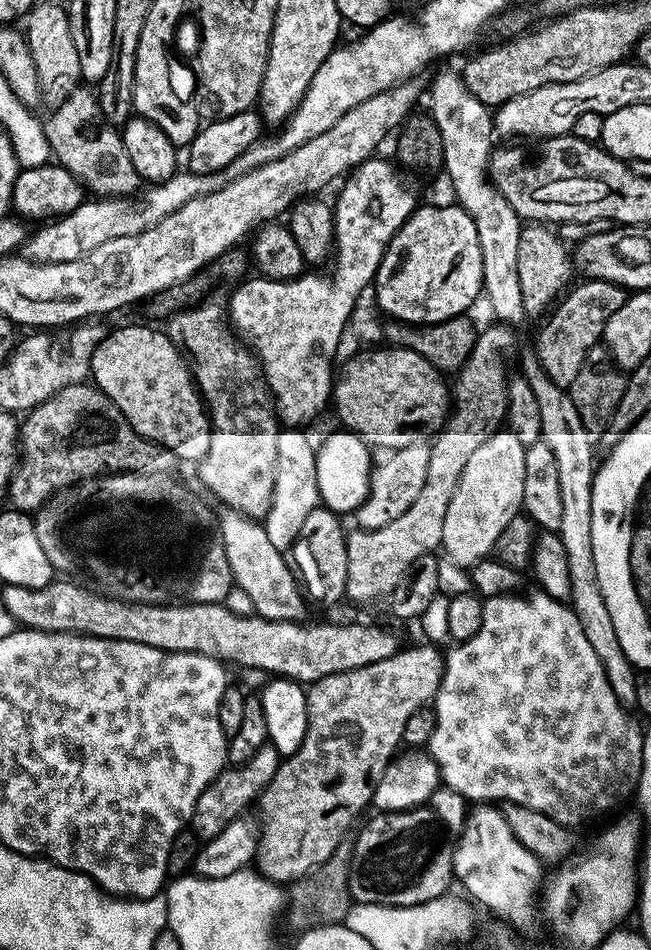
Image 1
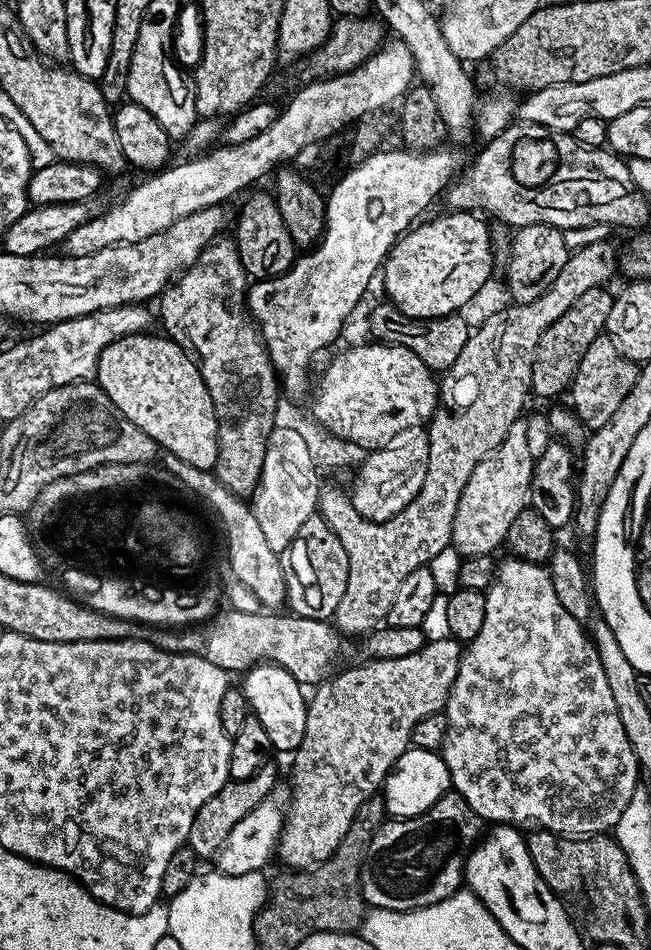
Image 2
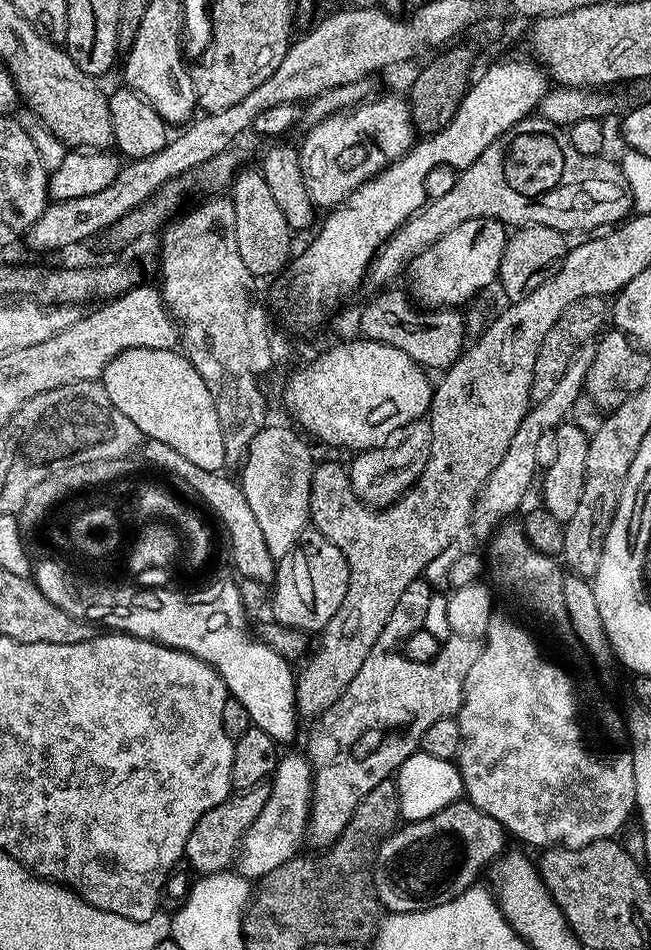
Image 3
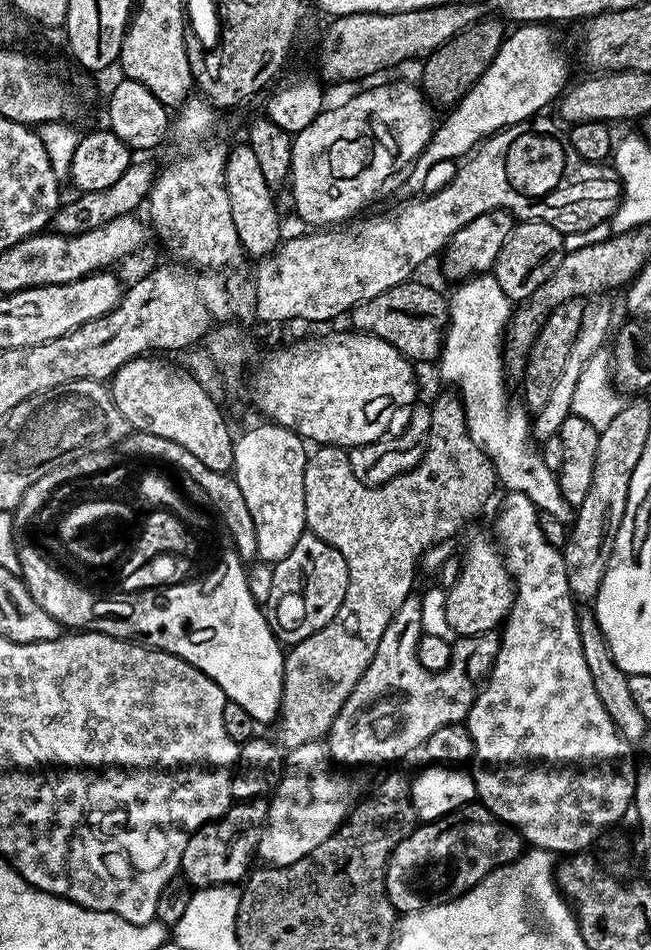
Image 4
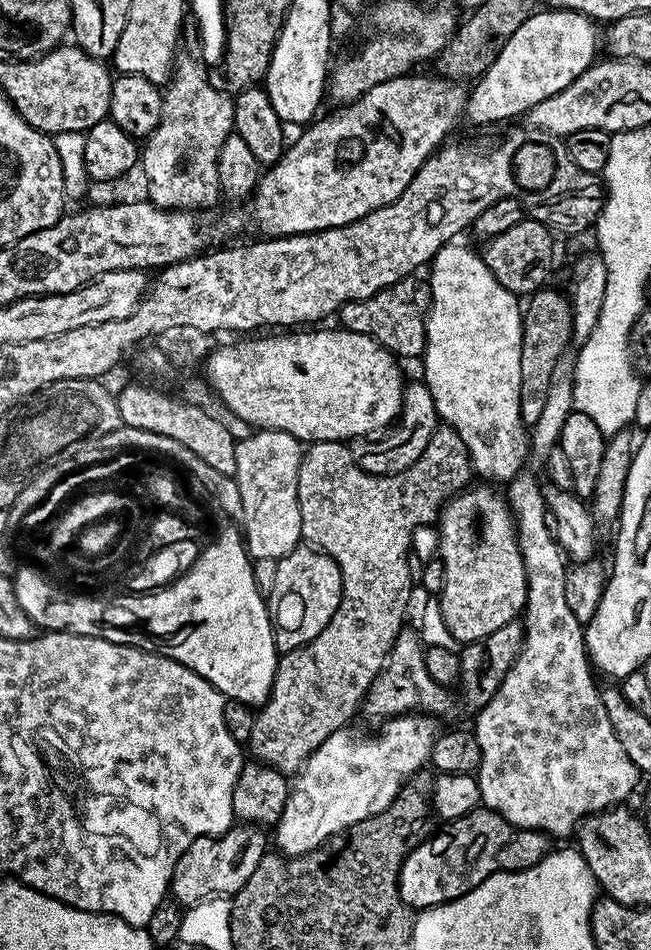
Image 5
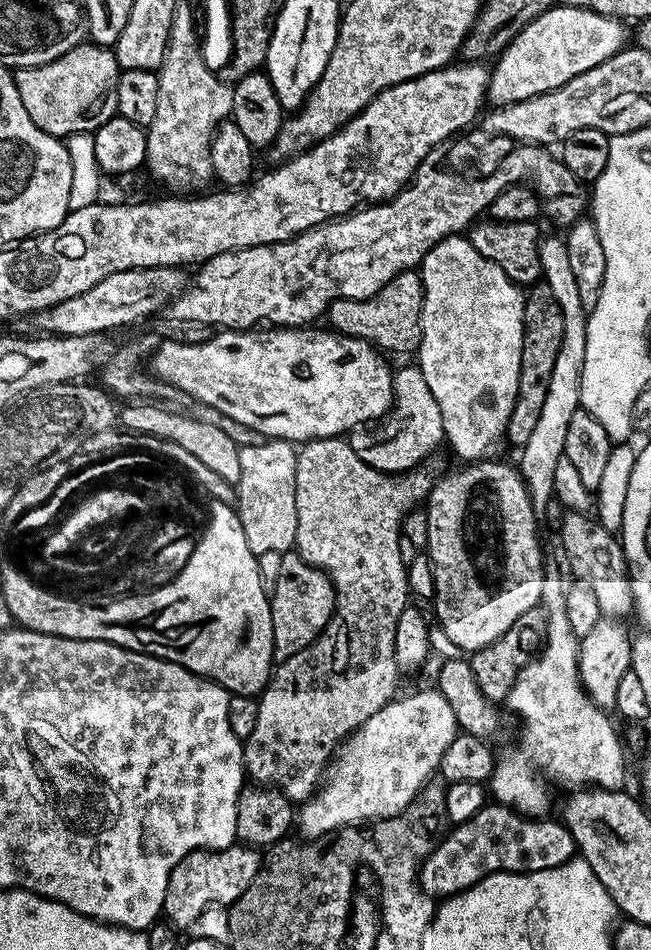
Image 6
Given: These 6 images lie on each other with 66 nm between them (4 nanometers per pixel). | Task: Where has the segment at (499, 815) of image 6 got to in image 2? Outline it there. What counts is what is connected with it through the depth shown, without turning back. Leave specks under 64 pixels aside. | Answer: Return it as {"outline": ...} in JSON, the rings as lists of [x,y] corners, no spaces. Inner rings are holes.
{"outline":[[[454,790],[447,792],[430,810],[414,818],[398,820],[385,819],[374,834],[368,852],[364,856],[364,869],[360,871],[360,889],[365,905],[372,908],[385,908],[395,912],[409,912],[414,909],[442,904],[446,898],[457,895],[464,884],[464,863],[482,836],[482,821],[478,813],[470,810],[466,798]]]}

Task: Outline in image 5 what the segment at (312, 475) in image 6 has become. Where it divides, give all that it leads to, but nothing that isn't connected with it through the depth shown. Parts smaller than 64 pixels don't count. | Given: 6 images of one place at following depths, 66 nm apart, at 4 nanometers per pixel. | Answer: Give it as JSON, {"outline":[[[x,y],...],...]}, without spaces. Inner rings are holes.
{"outline":[[[442,424],[432,431],[432,436],[427,442],[422,454],[416,461],[403,470],[392,471],[387,475],[372,475],[364,472],[359,465],[354,462],[353,453],[347,452],[343,443],[335,440],[322,440],[312,442],[307,445],[306,451],[303,453],[300,469],[298,470],[298,506],[302,514],[302,537],[309,545],[315,546],[320,551],[325,552],[330,558],[334,558],[334,562],[340,568],[342,574],[342,598],[338,610],[334,614],[334,618],[330,618],[330,622],[326,626],[326,630],[322,630],[322,634],[318,634],[318,638],[314,638],[308,644],[302,645],[300,648],[294,649],[292,652],[283,653],[279,657],[276,665],[276,677],[274,678],[274,686],[268,695],[268,701],[259,705],[256,712],[256,721],[254,722],[254,734],[250,741],[250,749],[257,761],[262,764],[268,764],[271,768],[285,774],[295,774],[303,768],[304,763],[310,758],[310,754],[314,754],[314,750],[318,750],[318,746],[322,746],[322,742],[326,742],[326,738],[330,738],[330,734],[341,731],[345,727],[344,724],[351,718],[355,712],[361,711],[364,697],[367,696],[372,684],[380,677],[380,671],[388,663],[388,655],[396,641],[396,635],[400,629],[405,627],[404,611],[408,608],[408,599],[412,596],[412,568],[408,565],[410,561],[410,553],[412,551],[412,535],[414,530],[423,524],[435,525],[439,521],[440,513],[444,511],[445,504],[452,497],[457,496],[459,492],[464,491],[473,483],[472,476],[474,470],[471,466],[471,460],[468,457],[468,448],[461,439],[458,438],[457,432],[448,425]]]}

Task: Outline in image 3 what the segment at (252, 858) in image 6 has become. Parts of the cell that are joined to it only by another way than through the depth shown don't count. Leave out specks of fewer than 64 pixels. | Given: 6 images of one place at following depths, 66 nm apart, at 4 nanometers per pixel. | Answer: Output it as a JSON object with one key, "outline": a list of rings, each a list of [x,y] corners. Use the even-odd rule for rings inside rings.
{"outline":[[[265,782],[255,784],[249,788],[241,788],[235,794],[229,795],[228,799],[222,801],[218,806],[206,810],[202,818],[190,830],[190,838],[186,838],[183,859],[187,861],[188,867],[196,874],[207,874],[210,872],[226,872],[233,867],[238,855],[240,842],[243,840],[246,830],[262,814],[262,806],[270,798],[271,783]]]}

